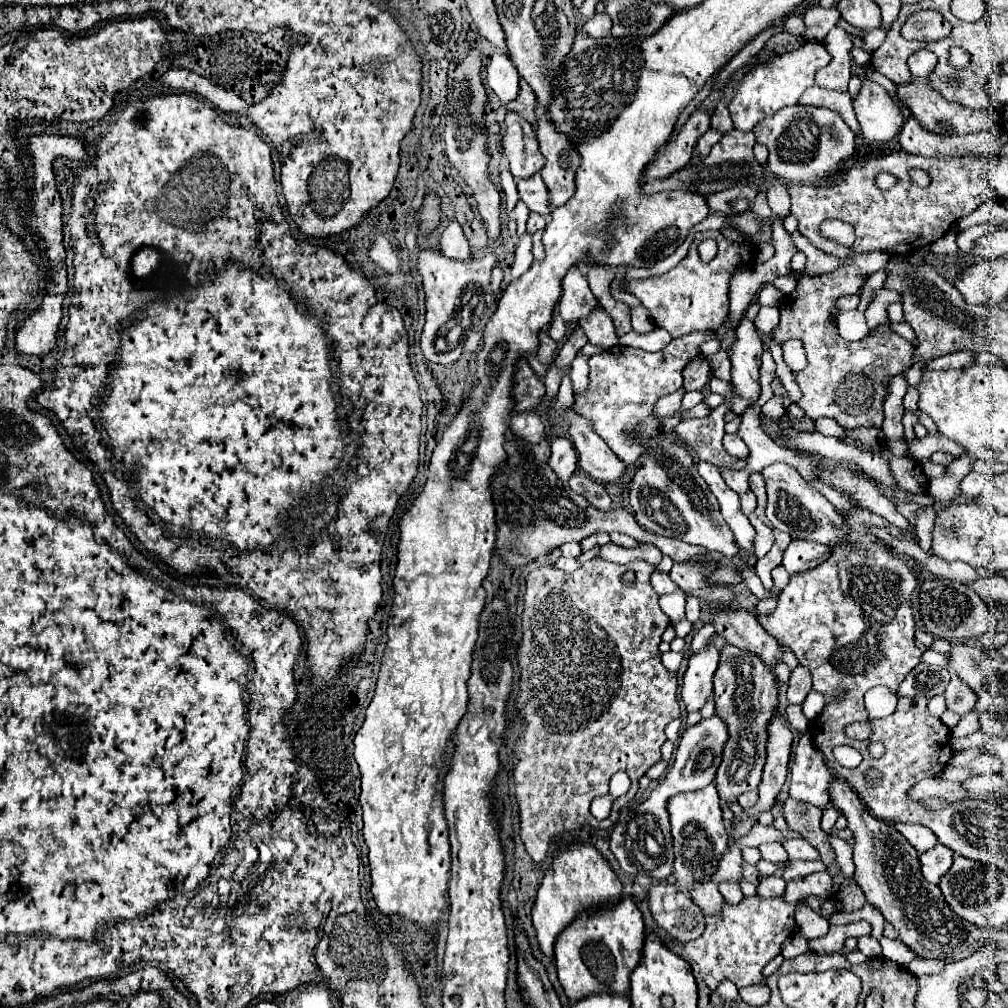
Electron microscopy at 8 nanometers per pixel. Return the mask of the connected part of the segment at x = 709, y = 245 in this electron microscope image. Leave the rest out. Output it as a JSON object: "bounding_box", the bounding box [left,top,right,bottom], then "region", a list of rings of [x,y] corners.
{"bounding_box":[698,239,717,263],"region":[[[712,239],[701,242],[698,246],[698,252],[704,263],[711,261],[717,253],[717,243]]]}

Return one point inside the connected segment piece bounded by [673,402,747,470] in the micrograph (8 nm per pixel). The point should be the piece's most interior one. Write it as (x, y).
(702, 435)

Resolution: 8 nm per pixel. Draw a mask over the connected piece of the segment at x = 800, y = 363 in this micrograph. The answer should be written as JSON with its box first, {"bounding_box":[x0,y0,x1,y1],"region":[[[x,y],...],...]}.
{"bounding_box":[783,340,808,371],"region":[[[787,340],[783,344],[783,360],[792,371],[805,368],[808,362],[803,352],[803,344],[799,340]]]}

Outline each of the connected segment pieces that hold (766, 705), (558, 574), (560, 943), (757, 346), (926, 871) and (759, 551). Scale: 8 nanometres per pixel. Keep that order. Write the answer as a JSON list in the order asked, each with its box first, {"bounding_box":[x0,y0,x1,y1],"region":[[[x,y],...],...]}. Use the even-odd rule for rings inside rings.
[{"bounding_box":[715,644,779,802],"region":[[[731,644],[721,650],[715,682],[715,714],[727,724],[727,744],[723,748],[723,762],[717,770],[717,792],[721,802],[735,802],[739,794],[755,790],[761,782],[761,772],[767,760],[767,724],[779,704],[779,680],[759,656],[743,652]]]},{"bounding_box":[513,558,681,864],"region":[[[593,558],[589,562],[585,562],[579,570],[567,574],[555,566],[545,566],[545,568],[537,568],[527,576],[527,590],[525,590],[525,608],[523,608],[523,622],[521,622],[521,632],[523,638],[519,642],[517,648],[517,664],[519,664],[519,694],[515,696],[515,708],[519,718],[523,718],[523,724],[527,726],[525,734],[517,740],[515,748],[513,748],[513,780],[515,780],[515,798],[519,804],[519,818],[521,818],[521,840],[529,852],[529,856],[539,864],[545,860],[547,850],[549,850],[549,842],[559,836],[565,830],[575,830],[581,828],[585,824],[599,828],[599,830],[607,830],[611,826],[617,824],[619,820],[619,808],[623,804],[627,804],[629,800],[633,800],[633,796],[639,790],[639,778],[657,762],[661,760],[661,746],[667,740],[665,736],[665,726],[681,716],[679,710],[679,700],[677,700],[677,676],[675,672],[669,672],[663,664],[661,664],[661,652],[659,652],[659,644],[661,644],[661,636],[665,632],[665,628],[671,624],[669,618],[663,614],[663,610],[659,608],[659,596],[655,596],[655,590],[651,588],[649,576],[655,570],[655,566],[647,564],[647,562],[639,562],[635,560],[631,566],[619,566],[613,562],[607,562],[603,558]],[[627,570],[635,570],[637,580],[633,586],[625,586],[621,584],[621,574]],[[625,770],[631,776],[631,788],[625,796],[617,798],[613,802],[613,810],[611,816],[607,820],[595,820],[593,814],[589,812],[589,804],[593,798],[597,796],[605,796],[609,794],[609,778],[619,772]]]},{"bounding_box":[555,896,645,1002],"region":[[[629,896],[609,908],[585,910],[569,924],[555,942],[555,964],[559,982],[571,1002],[595,992],[629,992],[629,974],[641,960],[645,926],[637,904]]]},{"bounding_box":[729,316,763,406],"region":[[[743,316],[737,332],[737,340],[733,342],[729,354],[731,354],[731,376],[733,386],[737,394],[749,402],[749,406],[755,406],[755,402],[761,396],[761,384],[759,384],[759,366],[761,366],[761,354],[763,354],[763,342],[757,334],[751,320]]]},{"bounding_box":[919,844,953,884],"region":[[[937,844],[935,848],[919,854],[919,862],[921,862],[923,878],[927,882],[931,882],[931,884],[939,884],[939,880],[943,878],[943,874],[953,864],[953,852],[947,846]]]},{"bounding_box":[748,513,773,558],"region":[[[751,513],[748,518],[753,528],[757,530],[757,536],[755,536],[755,556],[763,558],[769,552],[769,548],[773,546],[773,530],[769,526],[765,526],[754,513]]]}]

